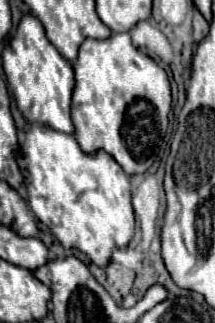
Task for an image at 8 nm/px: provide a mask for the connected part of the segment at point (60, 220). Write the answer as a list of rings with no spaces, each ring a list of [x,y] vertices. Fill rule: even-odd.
[[[27,125],[25,139],[17,149],[25,195],[31,211],[45,223],[63,247],[83,251],[95,265],[105,267],[115,249],[129,245],[135,231],[131,207],[131,183],[121,165],[103,149],[89,155],[73,135],[51,127]]]

